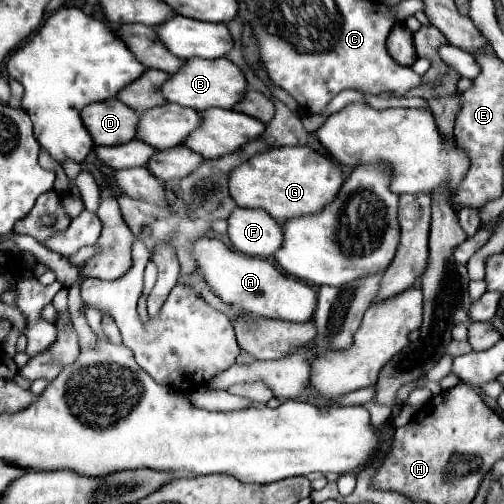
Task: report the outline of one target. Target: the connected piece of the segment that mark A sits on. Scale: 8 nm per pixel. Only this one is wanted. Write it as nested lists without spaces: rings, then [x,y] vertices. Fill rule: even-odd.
[[[200,239],[194,243],[196,271],[204,275],[214,295],[230,305],[238,305],[244,311],[262,319],[280,319],[292,323],[304,323],[314,317],[316,289],[296,277],[286,275],[266,259],[248,257],[228,249],[220,239]]]

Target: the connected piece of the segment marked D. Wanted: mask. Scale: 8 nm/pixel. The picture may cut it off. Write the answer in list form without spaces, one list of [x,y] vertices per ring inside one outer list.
[[[118,99],[92,103],[82,111],[82,119],[96,145],[122,145],[136,137],[138,113]]]

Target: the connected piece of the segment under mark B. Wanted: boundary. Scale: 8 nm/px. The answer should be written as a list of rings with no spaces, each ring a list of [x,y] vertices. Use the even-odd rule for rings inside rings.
[[[192,57],[186,61],[182,71],[172,75],[162,85],[162,93],[170,103],[178,103],[182,107],[192,107],[196,111],[206,111],[212,107],[232,109],[244,97],[246,87],[248,87],[248,81],[246,81],[244,73],[230,59],[226,59],[226,57],[224,59]]]

